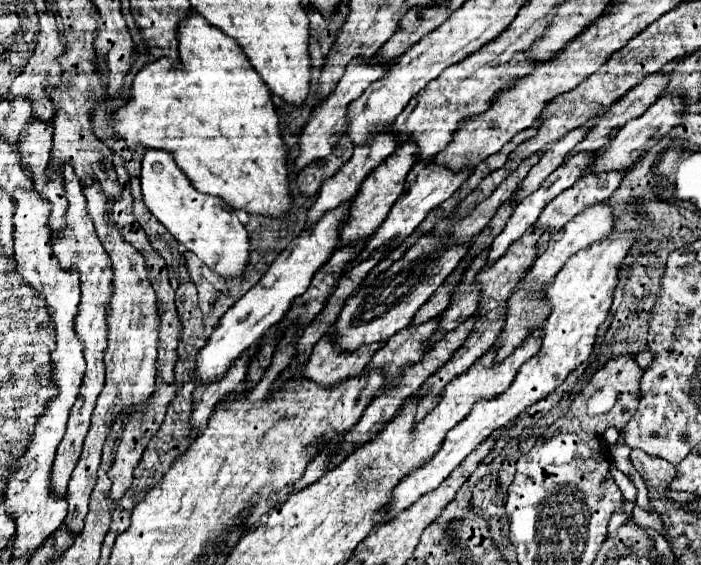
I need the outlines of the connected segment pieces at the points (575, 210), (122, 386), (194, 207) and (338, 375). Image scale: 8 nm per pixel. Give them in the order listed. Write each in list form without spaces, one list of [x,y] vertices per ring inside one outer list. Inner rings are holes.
[[[616,172],[588,174],[580,178],[572,188],[568,188],[568,192],[562,192],[560,196],[556,196],[556,200],[552,200],[544,208],[544,212],[540,214],[534,226],[534,228],[540,228],[540,226],[546,228],[542,232],[542,240],[538,242],[538,248],[544,248],[552,234],[562,230],[572,218],[582,214],[586,208],[608,200],[610,194],[618,188],[622,176],[624,174],[616,174]]]
[[[88,188],[84,192],[88,200],[88,214],[94,220],[96,234],[108,252],[112,260],[112,294],[106,308],[106,322],[108,322],[108,346],[104,350],[104,364],[106,364],[106,382],[98,396],[96,408],[92,412],[92,426],[84,440],[82,456],[72,472],[72,478],[68,482],[68,516],[66,524],[74,532],[80,532],[84,526],[84,518],[88,514],[88,500],[90,492],[96,484],[96,472],[100,466],[102,456],[102,444],[110,432],[110,426],[120,410],[128,412],[130,404],[136,404],[140,400],[146,400],[152,394],[154,378],[156,378],[156,348],[158,348],[158,308],[156,308],[156,294],[152,286],[148,284],[146,276],[146,264],[140,252],[124,242],[120,236],[120,228],[110,220],[104,218],[106,210],[106,196],[100,192],[100,188]]]
[[[146,150],[140,174],[144,204],[166,226],[166,230],[194,252],[204,264],[208,264],[220,276],[240,276],[248,262],[248,232],[220,196],[198,192],[188,176],[178,168],[174,156],[164,150]]]
[[[320,338],[310,354],[306,368],[302,370],[302,378],[318,384],[318,386],[336,386],[352,376],[362,374],[364,366],[368,364],[368,356],[376,352],[380,344],[370,344],[368,348],[360,348],[360,352],[336,352],[328,340]]]

